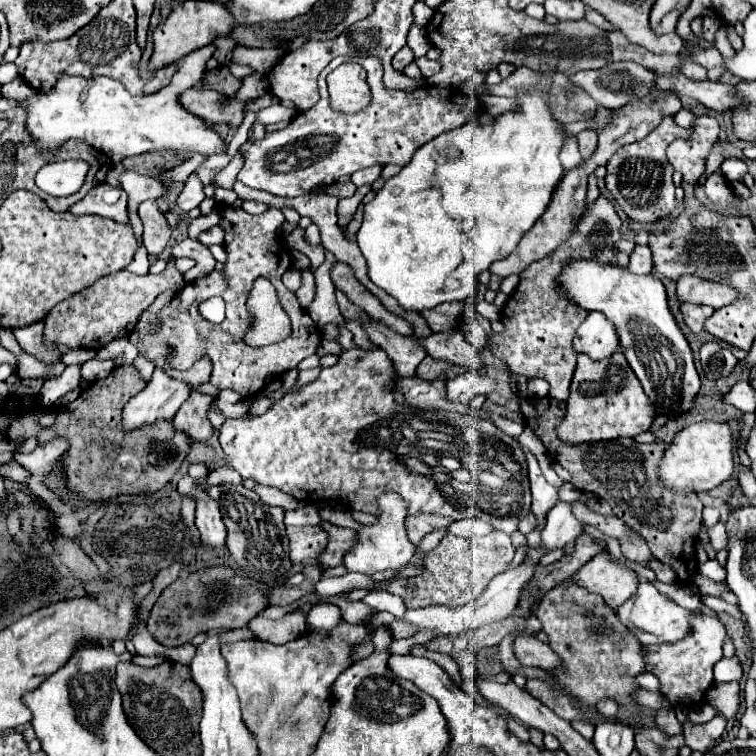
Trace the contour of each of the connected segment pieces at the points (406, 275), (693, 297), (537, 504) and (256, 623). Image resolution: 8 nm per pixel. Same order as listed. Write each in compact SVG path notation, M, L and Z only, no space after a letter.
M539 93L519 95L517 103L519 103L519 111L517 113L509 111L509 113L497 117L497 121L493 125L481 125L481 127L463 125L463 127L447 131L447 133L435 137L433 141L425 143L423 147L419 147L415 151L411 163L405 165L395 177L387 179L385 185L377 191L377 197L373 201L365 203L365 207L363 207L363 223L361 223L361 229L357 231L357 245L359 245L359 249L361 249L361 253L363 253L365 261L367 261L367 275L379 289L383 289L393 299L397 299L397 303L403 309L411 309L411 311L421 313L421 311L433 309L435 305L445 303L445 301L465 301L465 299L469 299L473 295L473 291L475 291L479 273L487 271L491 263L501 261L511 251L515 251L519 239L535 225L535 221L547 209L547 205L551 201L551 193L553 193L557 181L563 175L563 167L559 163L559 151L561 151L563 141L565 141L567 135L561 133L559 121L553 119L545 95L539 95Z
M683 275L677 281L675 291L679 303L695 303L695 305L711 305L715 309L725 307L727 303L735 301L735 291L727 285L701 281L693 275Z
M531 451L525 453L525 455L527 455L527 463L529 463L529 481L531 481L531 493L533 493L533 513L537 515L537 521L539 521L537 527L543 529L543 519L545 519L547 511L557 503L557 489L551 487L545 481L535 455Z
M299 609L287 613L279 621L253 617L249 623L249 629L257 635L257 639L265 639L265 641L273 641L273 643L291 641L291 639L295 639L295 635L301 635L303 631L307 631L305 615Z

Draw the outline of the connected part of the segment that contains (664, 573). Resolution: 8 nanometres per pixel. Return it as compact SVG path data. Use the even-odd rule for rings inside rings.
M649 559L649 569L653 569L655 577L661 581L661 583L675 583L675 573L669 569L669 565L657 561L657 559Z

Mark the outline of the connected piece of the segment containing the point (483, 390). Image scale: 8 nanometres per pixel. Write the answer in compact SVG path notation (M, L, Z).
M467 371L445 383L447 399L453 403L469 403L471 397L475 397L477 393L487 395L493 389L495 383L491 379L485 379L483 375L477 375L477 371Z

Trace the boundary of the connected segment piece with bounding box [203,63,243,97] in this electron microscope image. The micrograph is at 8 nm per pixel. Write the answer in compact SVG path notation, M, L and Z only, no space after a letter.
M229 63L227 65L219 65L211 71L207 71L205 75L205 81L203 81L203 89L215 89L219 91L221 95L235 95L241 87L241 79L233 77L231 71L229 71Z

